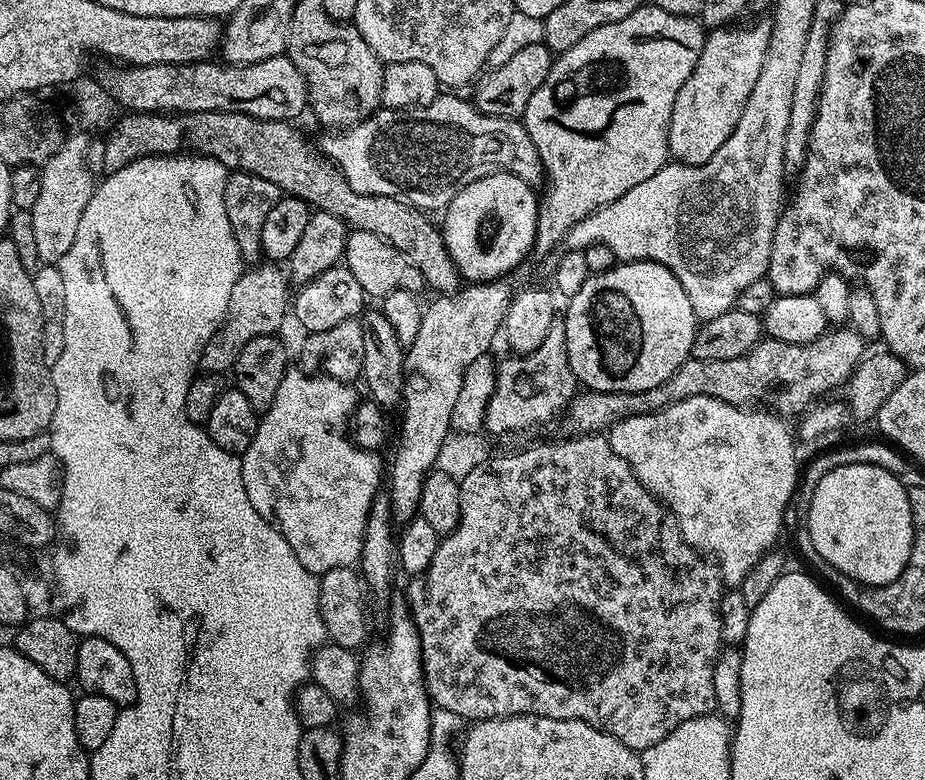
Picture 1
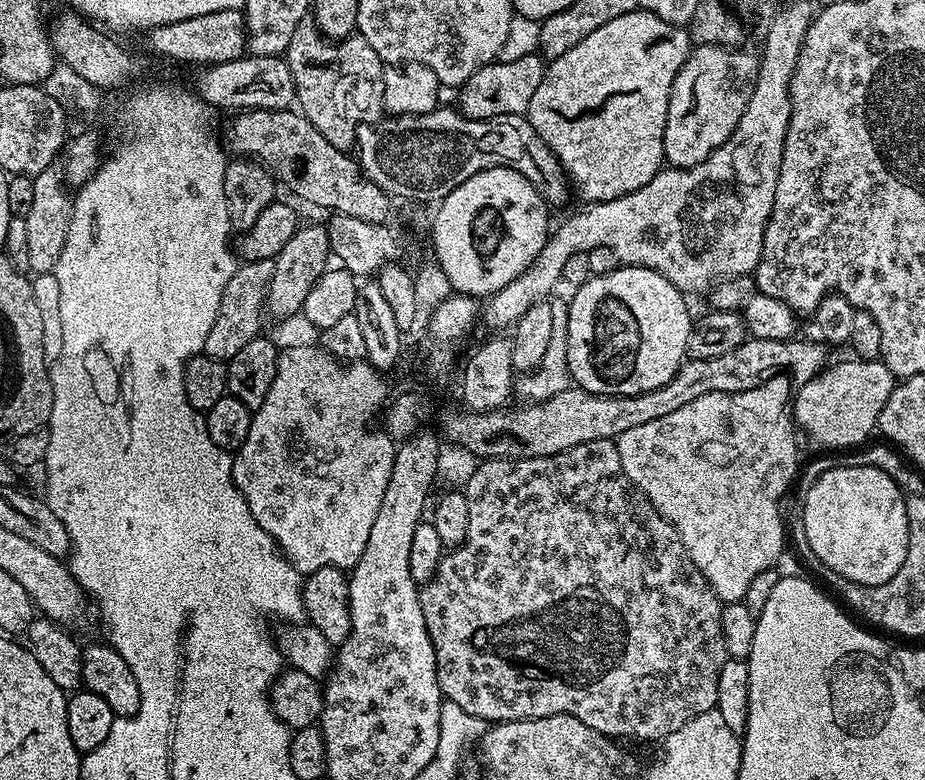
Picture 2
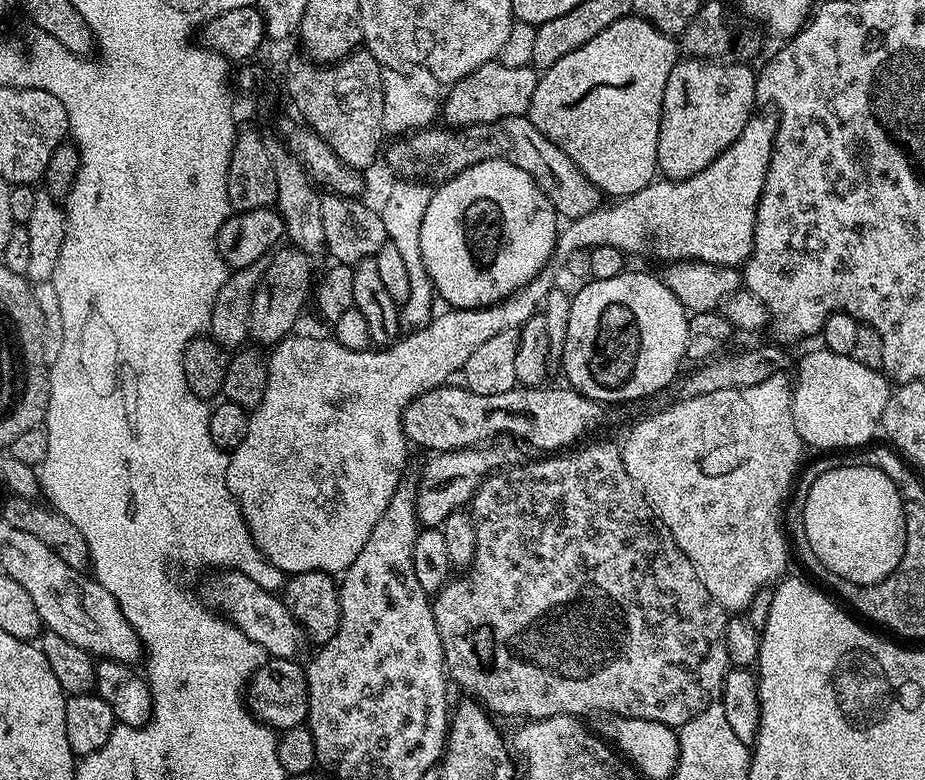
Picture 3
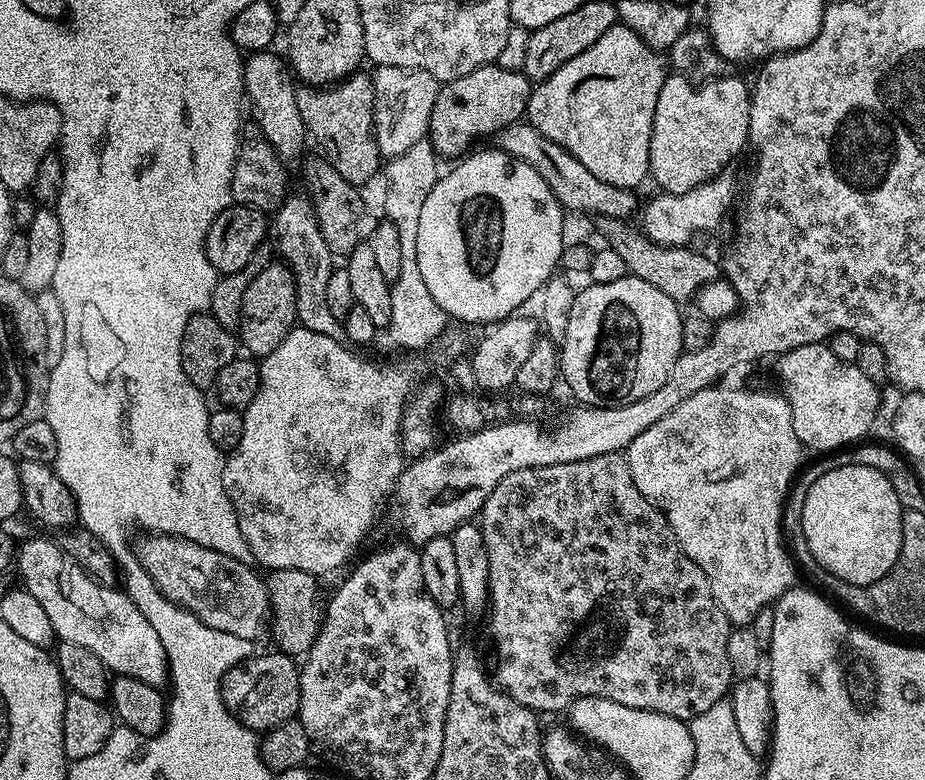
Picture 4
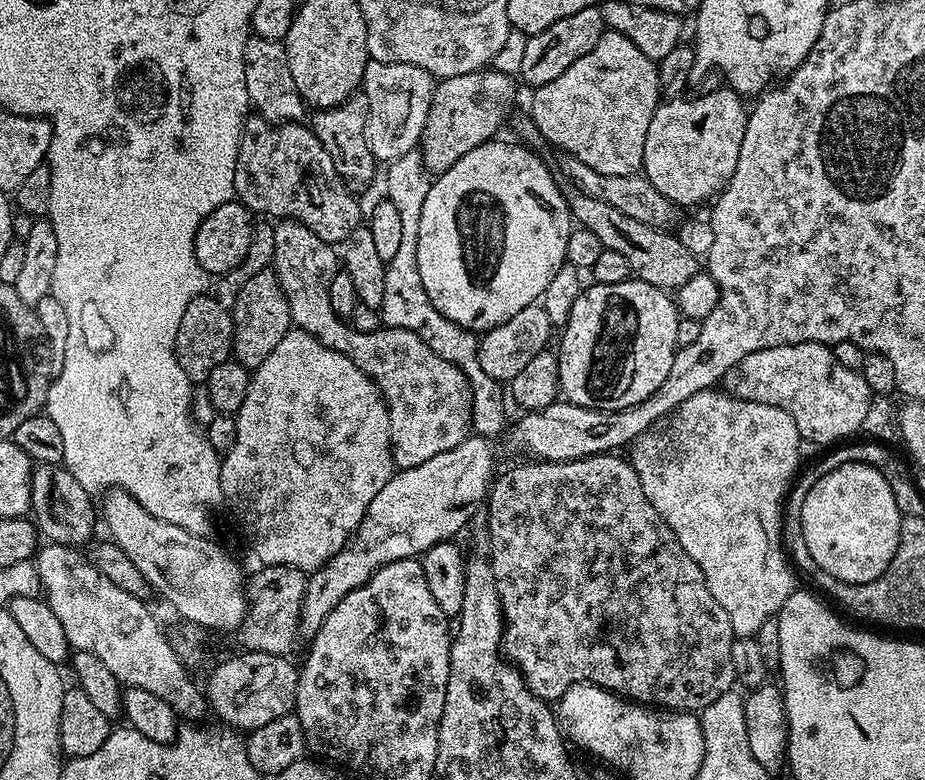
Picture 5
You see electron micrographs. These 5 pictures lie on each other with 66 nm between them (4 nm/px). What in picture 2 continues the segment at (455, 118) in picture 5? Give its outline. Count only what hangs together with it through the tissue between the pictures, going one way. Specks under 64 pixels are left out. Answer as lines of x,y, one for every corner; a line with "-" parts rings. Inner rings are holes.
539,55
518,58
518,62
493,62
481,64
480,69
466,83
459,85
458,110
471,120
489,120
495,116
522,116
527,113
530,98
544,77
546,64

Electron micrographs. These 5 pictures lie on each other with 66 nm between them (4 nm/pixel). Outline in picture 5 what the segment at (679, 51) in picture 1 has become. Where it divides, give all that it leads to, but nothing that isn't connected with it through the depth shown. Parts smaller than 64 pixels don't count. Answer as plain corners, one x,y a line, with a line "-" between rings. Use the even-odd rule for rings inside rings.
606,30
590,54
582,54
570,70
558,74
554,82
546,82
546,86
535,89
531,95
533,122
545,141
561,148
561,153
578,158
578,162
590,166
590,170
598,174
635,176
643,169
646,130
650,130
650,118
654,118
654,110
661,103
662,85
657,61
646,58
630,38

